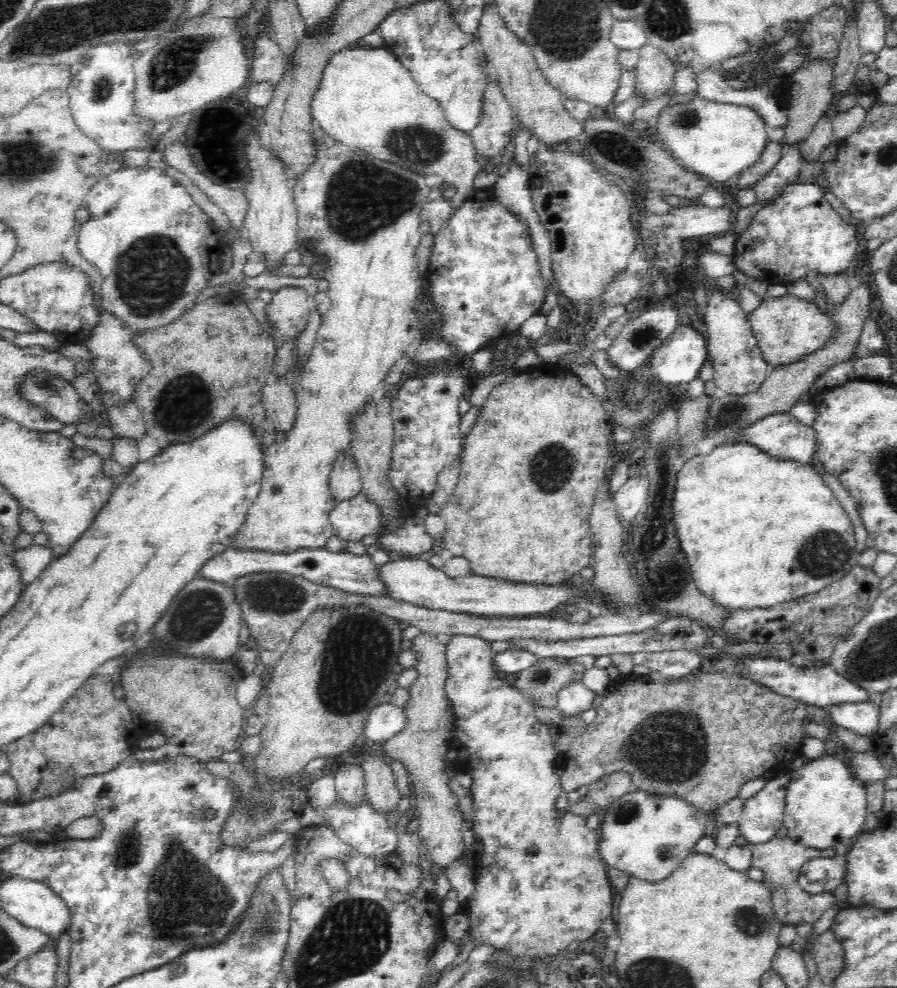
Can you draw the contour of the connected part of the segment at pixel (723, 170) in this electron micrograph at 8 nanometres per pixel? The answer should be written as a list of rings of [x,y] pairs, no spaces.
[[[698,96],[690,102],[662,108],[656,124],[650,122],[650,125],[654,140],[670,149],[674,160],[714,182],[726,182],[734,174],[750,168],[768,143],[765,121],[753,108],[714,103]]]

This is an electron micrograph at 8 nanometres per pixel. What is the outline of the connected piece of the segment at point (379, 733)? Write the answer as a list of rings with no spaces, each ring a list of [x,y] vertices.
[[[388,701],[380,704],[370,712],[364,728],[364,736],[377,744],[394,738],[398,732],[402,732],[408,724],[406,706],[396,706]]]

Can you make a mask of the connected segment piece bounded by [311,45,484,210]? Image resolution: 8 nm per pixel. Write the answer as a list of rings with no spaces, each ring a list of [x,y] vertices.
[[[355,45],[352,48],[344,48],[344,50],[341,50],[340,52],[337,52],[336,55],[332,56],[329,64],[322,72],[320,84],[316,93],[313,95],[311,117],[326,135],[330,136],[334,141],[338,141],[340,144],[347,146],[349,149],[351,148],[352,150],[360,151],[366,156],[378,158],[378,160],[384,160],[384,162],[392,162],[392,164],[396,164],[396,166],[400,166],[400,168],[405,168],[418,176],[440,176],[444,182],[448,182],[448,184],[451,184],[456,188],[456,194],[452,199],[454,210],[462,204],[462,201],[466,198],[466,194],[468,194],[467,192],[471,189],[474,177],[482,170],[482,166],[484,166],[484,160],[478,162],[480,158],[476,156],[476,147],[474,147],[474,139],[471,138],[471,134],[453,128],[446,119],[446,115],[440,104],[430,96],[427,96],[418,86],[416,86],[416,82],[414,82],[410,72],[408,72],[406,68],[403,68],[403,65],[400,60],[394,56],[394,53],[391,53],[383,46],[382,48],[374,48],[374,50],[372,50],[372,48],[364,49]]]

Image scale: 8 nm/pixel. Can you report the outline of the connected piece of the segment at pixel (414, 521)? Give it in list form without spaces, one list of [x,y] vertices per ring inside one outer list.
[[[426,507],[418,508],[416,514],[408,518],[395,531],[388,531],[377,536],[376,543],[379,549],[393,558],[415,558],[428,553],[436,543],[436,539],[426,532],[424,525],[428,514]]]

